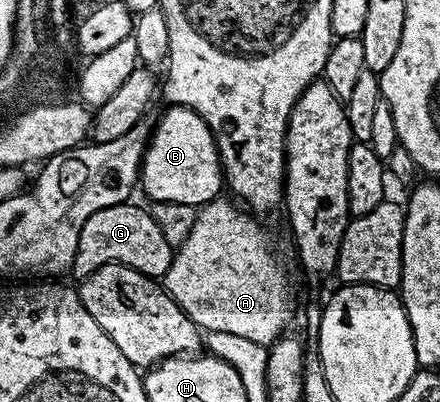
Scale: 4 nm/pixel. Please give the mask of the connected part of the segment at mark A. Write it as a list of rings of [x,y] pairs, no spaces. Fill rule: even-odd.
[[[218,197],[210,203],[206,203],[204,207],[196,212],[197,217],[181,247],[179,245],[176,248],[172,264],[165,276],[163,276],[161,283],[172,299],[175,300],[189,317],[191,317],[193,323],[203,331],[238,334],[239,337],[249,338],[250,341],[253,341],[256,344],[263,344],[269,347],[284,336],[284,333],[286,332],[284,330],[288,327],[293,317],[295,303],[293,301],[291,283],[284,267],[281,265],[273,251],[271,241],[266,231],[257,222],[252,221],[251,218],[253,217],[246,210],[243,210],[242,208],[239,208],[239,210],[224,199],[225,198],[223,197]]]

